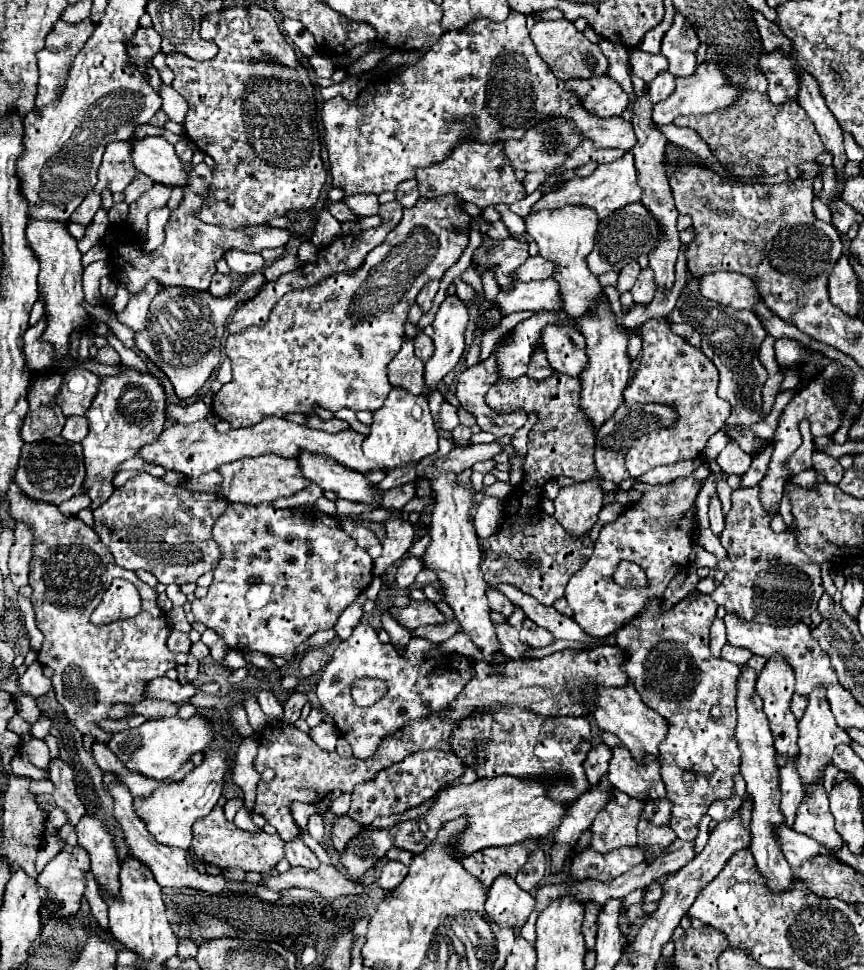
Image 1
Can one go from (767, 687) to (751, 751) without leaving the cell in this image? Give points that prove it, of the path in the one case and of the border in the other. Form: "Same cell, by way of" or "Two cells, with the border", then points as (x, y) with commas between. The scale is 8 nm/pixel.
Two cells, with the border (757, 676), (756, 691), (763, 701), (763, 710), (772, 730), (776, 750), (776, 765), (779, 768)

